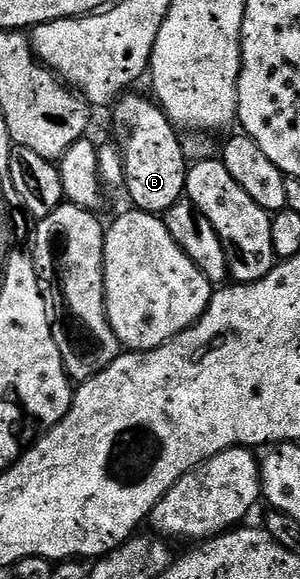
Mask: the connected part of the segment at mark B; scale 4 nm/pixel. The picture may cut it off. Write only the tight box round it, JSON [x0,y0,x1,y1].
[114,96,190,215]

